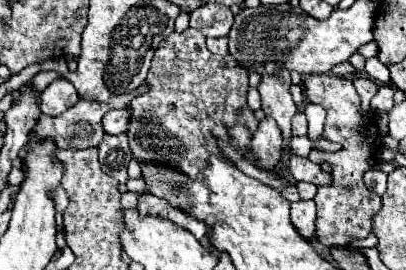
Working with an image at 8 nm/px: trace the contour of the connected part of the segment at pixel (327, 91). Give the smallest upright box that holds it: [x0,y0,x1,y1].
[303,75,381,247]

